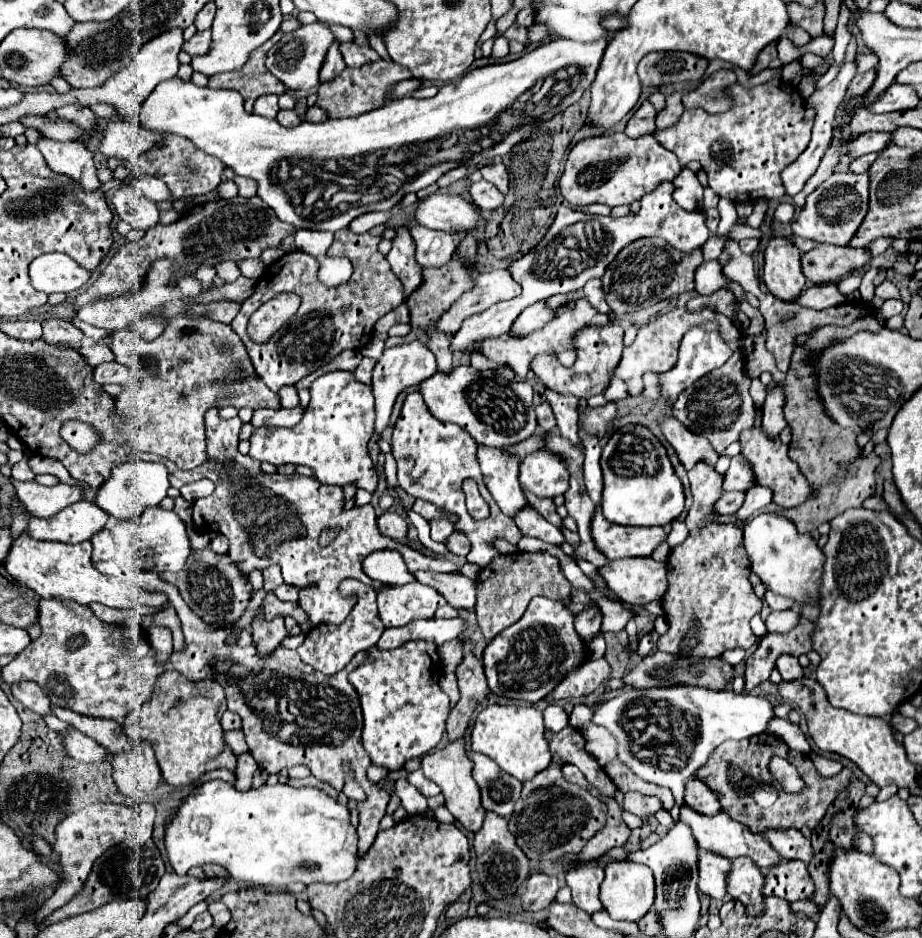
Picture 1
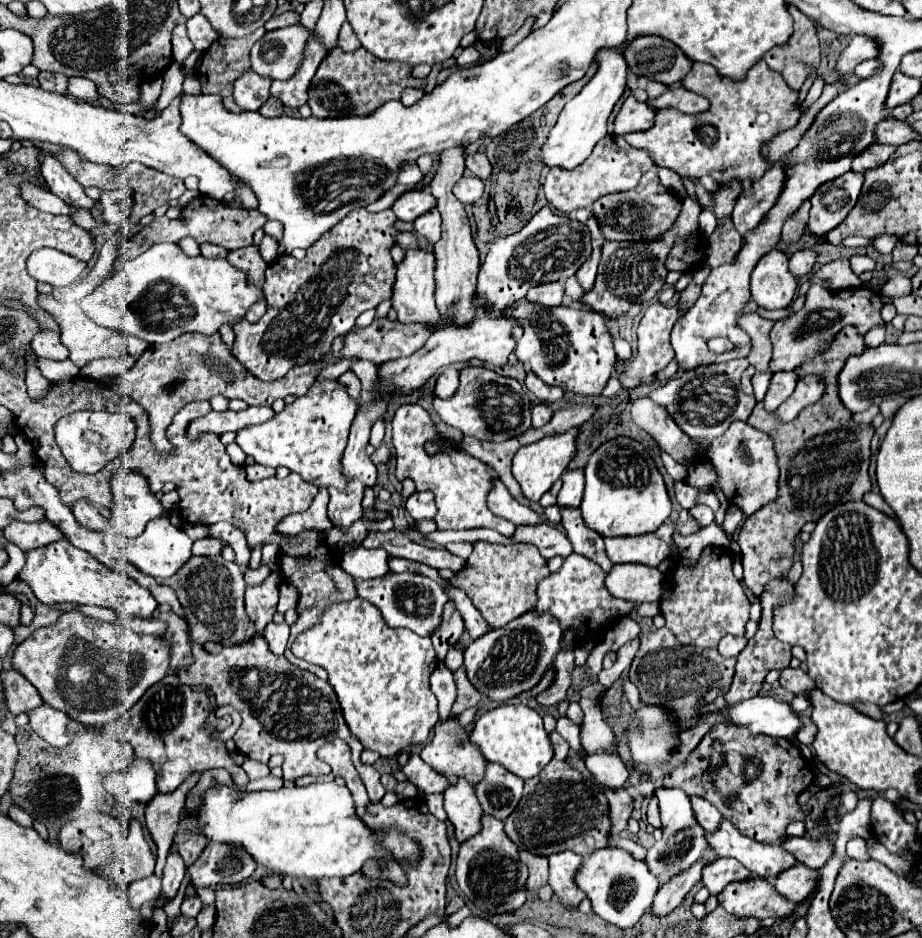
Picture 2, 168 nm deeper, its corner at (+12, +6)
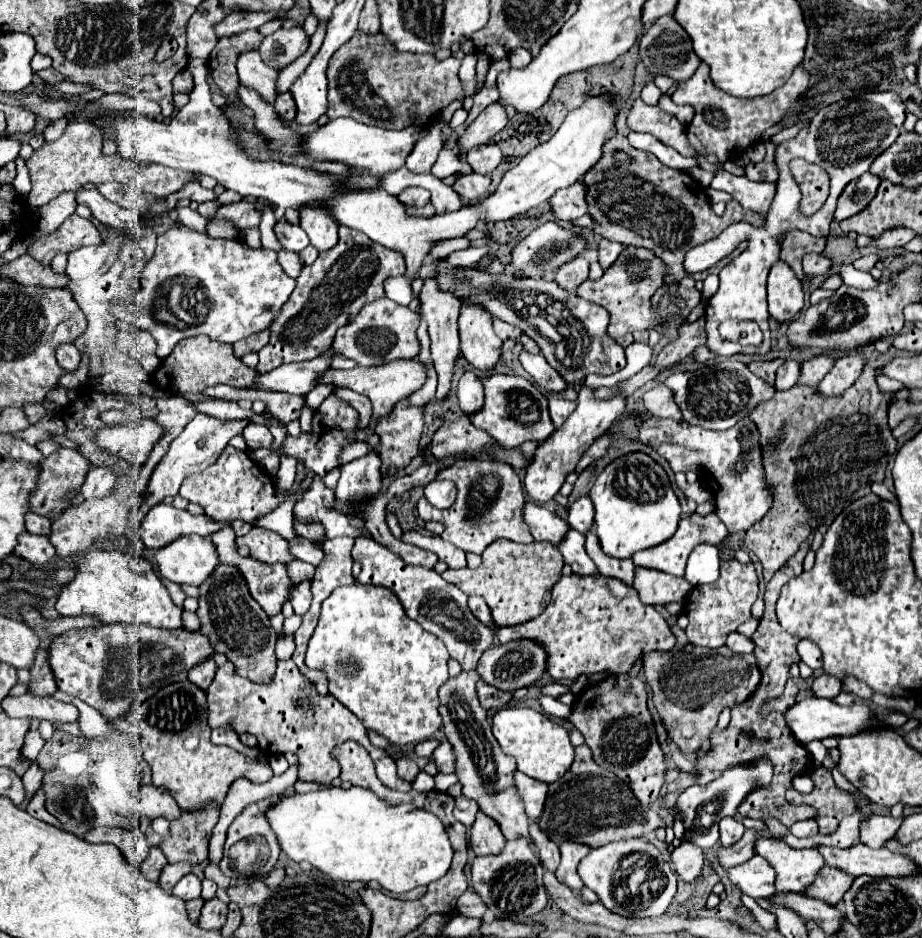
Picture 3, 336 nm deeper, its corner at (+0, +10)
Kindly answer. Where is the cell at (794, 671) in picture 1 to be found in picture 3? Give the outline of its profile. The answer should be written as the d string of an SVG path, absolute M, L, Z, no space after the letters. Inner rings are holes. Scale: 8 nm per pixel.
M820 674L812 682L812 692L818 698L834 698L840 690L842 690L840 680L834 678L834 676L830 676L830 674Z

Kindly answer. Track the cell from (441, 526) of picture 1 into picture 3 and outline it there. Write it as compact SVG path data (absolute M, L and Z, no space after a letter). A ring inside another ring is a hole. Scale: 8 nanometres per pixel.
M434 480L424 486L424 498L436 508L450 508L456 500L456 486L450 480Z

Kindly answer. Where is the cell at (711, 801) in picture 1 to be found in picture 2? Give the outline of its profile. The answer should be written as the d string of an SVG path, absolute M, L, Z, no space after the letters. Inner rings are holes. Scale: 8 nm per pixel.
M690 798L692 800L692 808L696 812L696 820L700 822L700 826L706 830L706 832L716 832L720 822L722 822L722 816L720 812L716 812L716 808L712 808L712 804L708 804L708 800L704 798Z

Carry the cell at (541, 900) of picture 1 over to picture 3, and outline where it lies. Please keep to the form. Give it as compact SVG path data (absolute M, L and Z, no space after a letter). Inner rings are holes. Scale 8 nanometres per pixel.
M530 824L530 838L534 840L534 850L538 852L540 860L542 860L542 866L550 872L554 872L560 864L560 852L558 852L558 846L536 826L536 824Z

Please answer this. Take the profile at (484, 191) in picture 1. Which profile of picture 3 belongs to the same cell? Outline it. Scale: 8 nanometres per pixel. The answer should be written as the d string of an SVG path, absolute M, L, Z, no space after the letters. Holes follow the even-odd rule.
M468 174L468 176L460 176L452 188L464 198L464 200L476 200L482 198L484 194L488 194L488 186L490 186L490 176L482 176L482 174Z

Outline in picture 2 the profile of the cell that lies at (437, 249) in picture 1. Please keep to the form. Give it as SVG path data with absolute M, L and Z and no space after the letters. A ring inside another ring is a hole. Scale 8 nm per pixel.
M430 208L426 214L418 216L414 226L416 226L418 236L424 236L428 242L438 242L440 240L440 224L442 224L442 218L440 218L438 208Z

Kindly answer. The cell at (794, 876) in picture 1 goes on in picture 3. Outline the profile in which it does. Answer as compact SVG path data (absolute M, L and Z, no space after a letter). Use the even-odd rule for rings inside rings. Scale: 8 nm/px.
M824 866L820 868L820 872L816 874L816 880L808 886L806 894L812 896L812 898L818 898L818 900L824 900L826 904L836 904L844 892L850 888L852 884L852 876L838 870L838 868L830 868L830 866Z

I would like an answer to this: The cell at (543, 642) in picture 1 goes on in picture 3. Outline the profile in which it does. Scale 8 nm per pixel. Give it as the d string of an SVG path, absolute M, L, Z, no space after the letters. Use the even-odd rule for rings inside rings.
M512 640L508 644L494 644L494 648L488 648L488 652L484 652L478 660L476 672L486 684L512 692L540 684L542 676L546 674L546 664L546 652L542 644L534 644L534 640Z

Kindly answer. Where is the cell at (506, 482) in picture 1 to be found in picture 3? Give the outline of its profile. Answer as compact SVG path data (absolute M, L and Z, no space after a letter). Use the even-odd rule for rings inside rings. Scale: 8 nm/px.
M524 502L522 516L524 522L530 526L534 540L548 540L552 544L558 544L568 530L568 524L562 518L536 502Z

